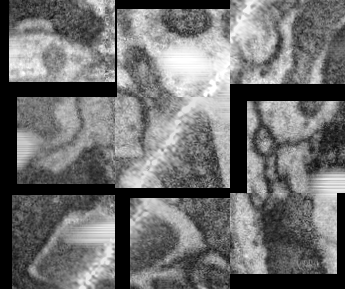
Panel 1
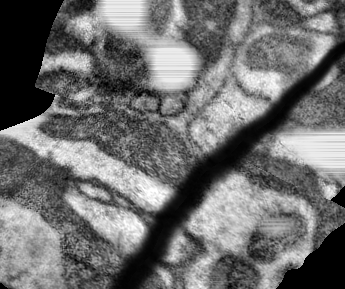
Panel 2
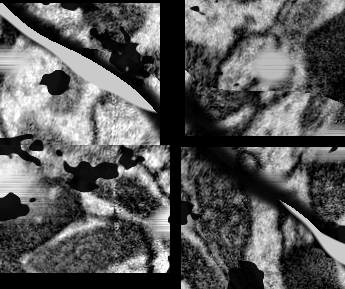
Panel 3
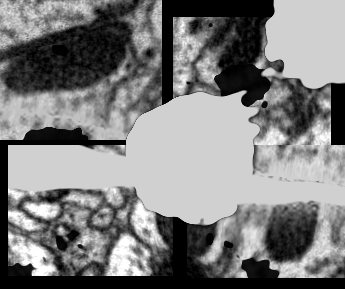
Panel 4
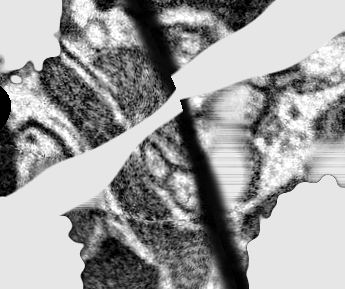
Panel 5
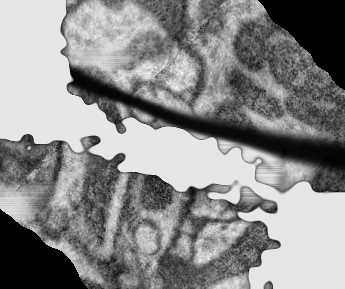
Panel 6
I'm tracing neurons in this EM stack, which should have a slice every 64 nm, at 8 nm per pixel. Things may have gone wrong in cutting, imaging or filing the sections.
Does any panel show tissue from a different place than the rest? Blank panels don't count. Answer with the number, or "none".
4

